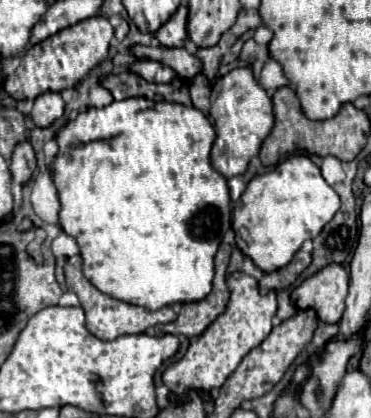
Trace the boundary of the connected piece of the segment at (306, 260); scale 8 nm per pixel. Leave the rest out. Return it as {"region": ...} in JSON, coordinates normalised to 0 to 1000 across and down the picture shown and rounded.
{"region":[[[806,598],[795,608],[795,617],[757,646],[741,646],[730,656],[714,656],[709,670],[698,675],[698,689],[704,689],[704,703],[720,703],[725,694],[741,694],[741,699],[757,699],[768,689],[779,689],[801,660],[838,632],[838,608]]]}

